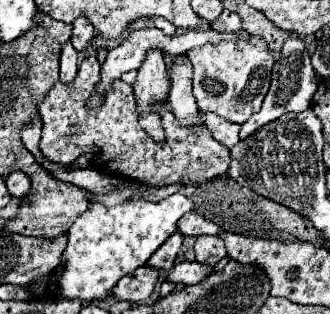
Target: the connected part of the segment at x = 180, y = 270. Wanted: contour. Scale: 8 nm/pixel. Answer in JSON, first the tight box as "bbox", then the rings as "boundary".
{"bbox":[169,261,213,285],"boundary":[[[181,261],[177,263],[171,273],[169,273],[169,281],[173,283],[183,283],[183,285],[195,285],[199,281],[203,281],[209,273],[213,271],[213,267],[209,265],[201,265],[201,263],[189,263],[189,261]]]}

